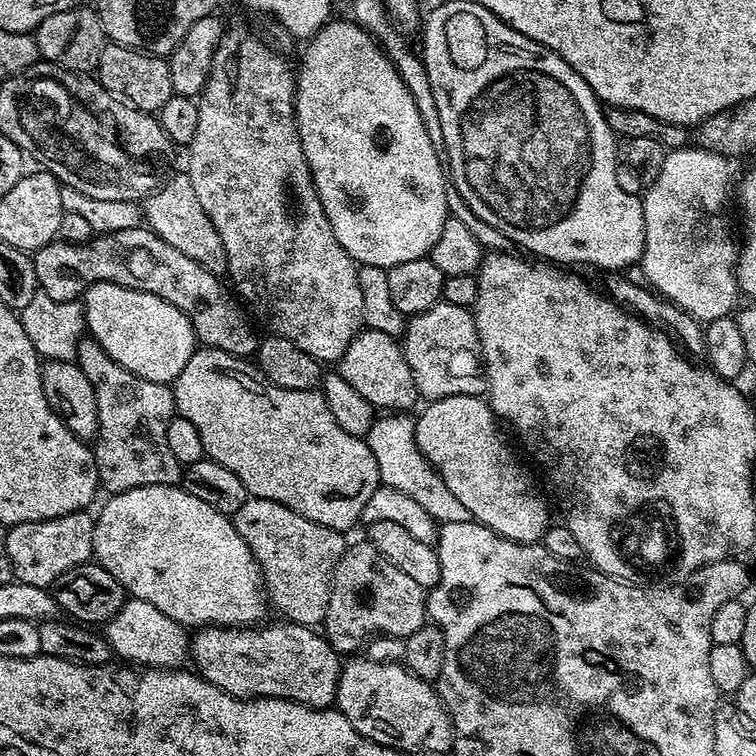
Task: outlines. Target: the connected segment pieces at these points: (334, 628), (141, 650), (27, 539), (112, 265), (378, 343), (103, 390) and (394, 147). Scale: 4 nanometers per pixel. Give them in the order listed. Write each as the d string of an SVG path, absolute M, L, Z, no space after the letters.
M349 543L332 575L330 602L322 625L322 635L337 654L356 654L364 640L371 636L400 636L414 634L428 620L426 590L418 586L390 558L386 558L373 544Z
M125 599L122 610L118 610L115 618L108 621L106 635L109 644L112 645L113 653L121 661L127 662L132 666L183 669L190 660L190 636L184 625L174 622L174 618L166 618L166 614L162 614L162 610L150 606L150 602L145 600Z
M88 510L11 525L6 534L6 550L10 553L13 577L22 584L51 589L52 583L66 574L66 570L93 559L95 525L93 513Z
M147 226L118 230L111 234L100 234L89 243L72 243L57 238L42 249L42 291L54 302L70 302L80 300L91 284L117 284L126 286L130 290L138 290L146 294L154 294L171 305L177 306L195 330L197 339L205 346L225 350L236 357L250 358L259 351L260 336L257 335L252 324L253 321L245 307L233 294L233 291L219 277L198 265L192 258L182 254L180 250L170 246L161 236Z
M365 327L360 331L350 346L346 346L338 361L338 371L342 378L346 378L346 382L350 382L350 386L354 386L354 390L358 390L358 394L362 394L362 398L366 398L366 402L372 404L373 409L391 410L400 414L412 410L408 408L417 407L414 374L404 357L401 341L390 334L382 334L382 330Z
M82 338L76 347L76 365L90 378L90 386L94 386L94 394L98 398L98 422L100 429L96 432L94 441L94 455L96 469L100 479L101 489L105 493L115 494L134 490L138 486L162 486L163 484L179 485L182 480L182 466L174 453L170 451L166 439L166 426L170 426L172 417L177 415L176 399L171 387L167 384L150 382L146 378L138 378L126 366L118 366L98 341L91 338Z
M351 18L345 20L329 19L328 23L313 33L311 40L303 45L304 53L300 56L300 69L295 69L296 77L296 125L298 138L302 142L302 154L306 154L306 162L312 171L314 186L318 190L318 198L322 202L322 210L326 210L326 218L330 218L330 226L334 230L334 238L342 242L342 250L350 254L357 265L369 264L379 268L393 268L398 262L410 262L410 258L428 256L434 242L438 242L438 234L442 234L442 226L447 222L446 168L439 164L438 155L434 152L434 139L428 131L429 125L422 122L422 114L418 114L418 106L414 106L414 98L410 98L410 90L402 78L398 78L398 70L390 62L390 58L380 49L375 38L366 29Z

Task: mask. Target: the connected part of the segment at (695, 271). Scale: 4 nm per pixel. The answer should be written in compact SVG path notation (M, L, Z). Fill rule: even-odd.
M699 146L665 151L664 161L656 176L651 177L649 186L642 192L644 202L644 254L639 267L643 268L648 284L660 296L693 319L707 322L714 318L732 316L741 299L740 284L736 280L736 261L738 259L738 240L732 237L728 225L728 199L734 196L734 181L738 171L731 159L722 154L714 154Z

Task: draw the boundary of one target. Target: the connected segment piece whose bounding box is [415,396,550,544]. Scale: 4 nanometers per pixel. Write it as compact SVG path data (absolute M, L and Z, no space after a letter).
M451 396L433 400L423 406L424 409L419 409L420 416L415 417L418 450L432 464L442 482L446 482L450 494L454 494L454 498L458 498L458 502L462 502L462 506L470 510L472 519L494 530L499 536L517 540L519 544L543 541L544 531L550 523L548 504L540 497L539 490L532 485L531 478L524 473L523 466L516 461L516 456L504 437L505 429L487 399L478 396Z

